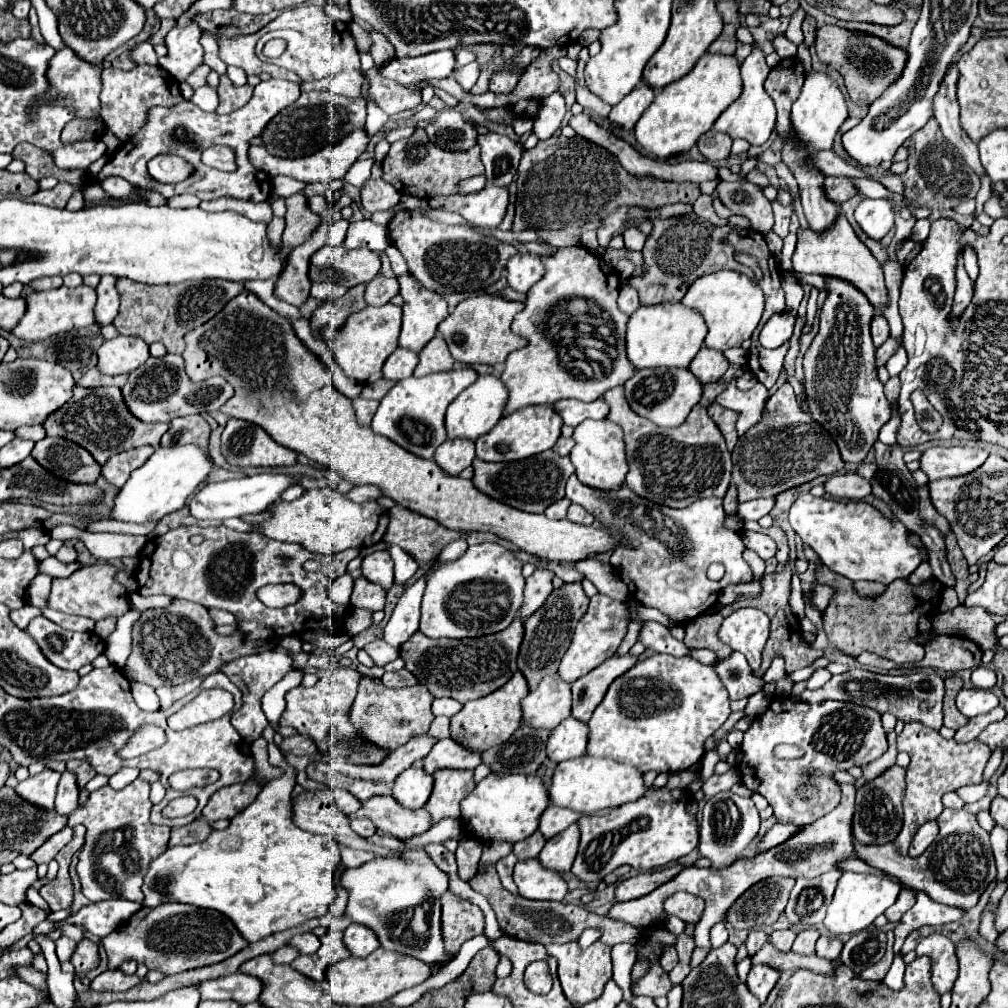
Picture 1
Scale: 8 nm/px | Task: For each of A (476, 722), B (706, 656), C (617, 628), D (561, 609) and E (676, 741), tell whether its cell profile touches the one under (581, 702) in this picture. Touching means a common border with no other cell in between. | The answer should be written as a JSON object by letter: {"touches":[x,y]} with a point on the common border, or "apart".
{"A":"apart","B":"apart","C":{"touches":[593,669]},"D":"apart","E":{"touches":[607,689]}}

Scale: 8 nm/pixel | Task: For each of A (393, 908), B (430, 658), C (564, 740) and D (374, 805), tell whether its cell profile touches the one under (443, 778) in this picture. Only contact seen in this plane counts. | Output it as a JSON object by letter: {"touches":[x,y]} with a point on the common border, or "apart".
{"A":{"touches":[445,819]},"B":"apart","C":"apart","D":{"touches":[429,814]}}

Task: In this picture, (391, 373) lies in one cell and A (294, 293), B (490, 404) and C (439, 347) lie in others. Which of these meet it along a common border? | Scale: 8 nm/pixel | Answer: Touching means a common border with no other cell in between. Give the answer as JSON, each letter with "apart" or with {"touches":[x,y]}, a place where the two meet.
{"A":"apart","B":"apart","C":{"touches":[416,364]}}

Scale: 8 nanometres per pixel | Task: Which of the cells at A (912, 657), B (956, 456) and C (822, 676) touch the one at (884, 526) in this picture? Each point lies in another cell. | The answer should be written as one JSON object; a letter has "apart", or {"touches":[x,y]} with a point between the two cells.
{"A":{"touches":[838,573]},"B":"apart","C":"apart"}

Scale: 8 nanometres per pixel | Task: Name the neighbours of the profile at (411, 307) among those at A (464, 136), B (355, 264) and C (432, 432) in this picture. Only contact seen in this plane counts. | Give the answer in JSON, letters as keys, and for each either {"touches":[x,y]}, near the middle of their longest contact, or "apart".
{"A":"apart","B":"apart","C":"apart"}

